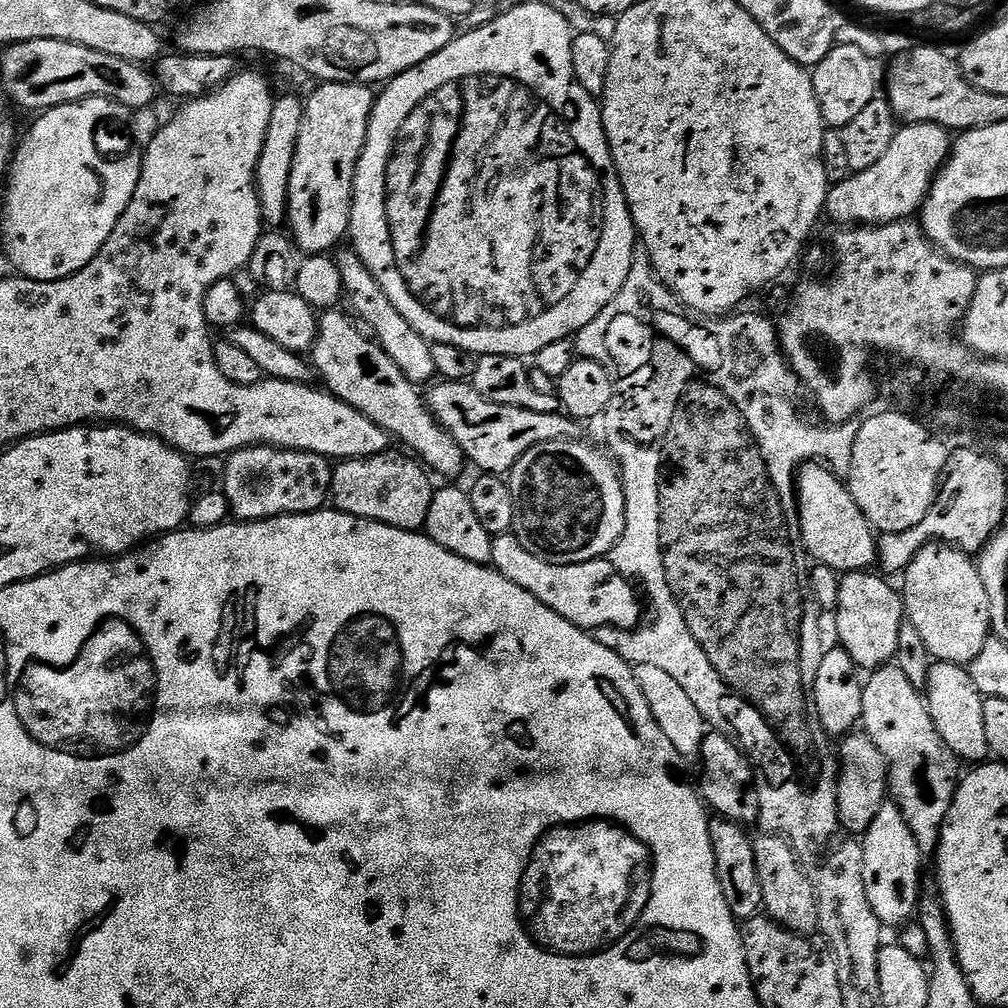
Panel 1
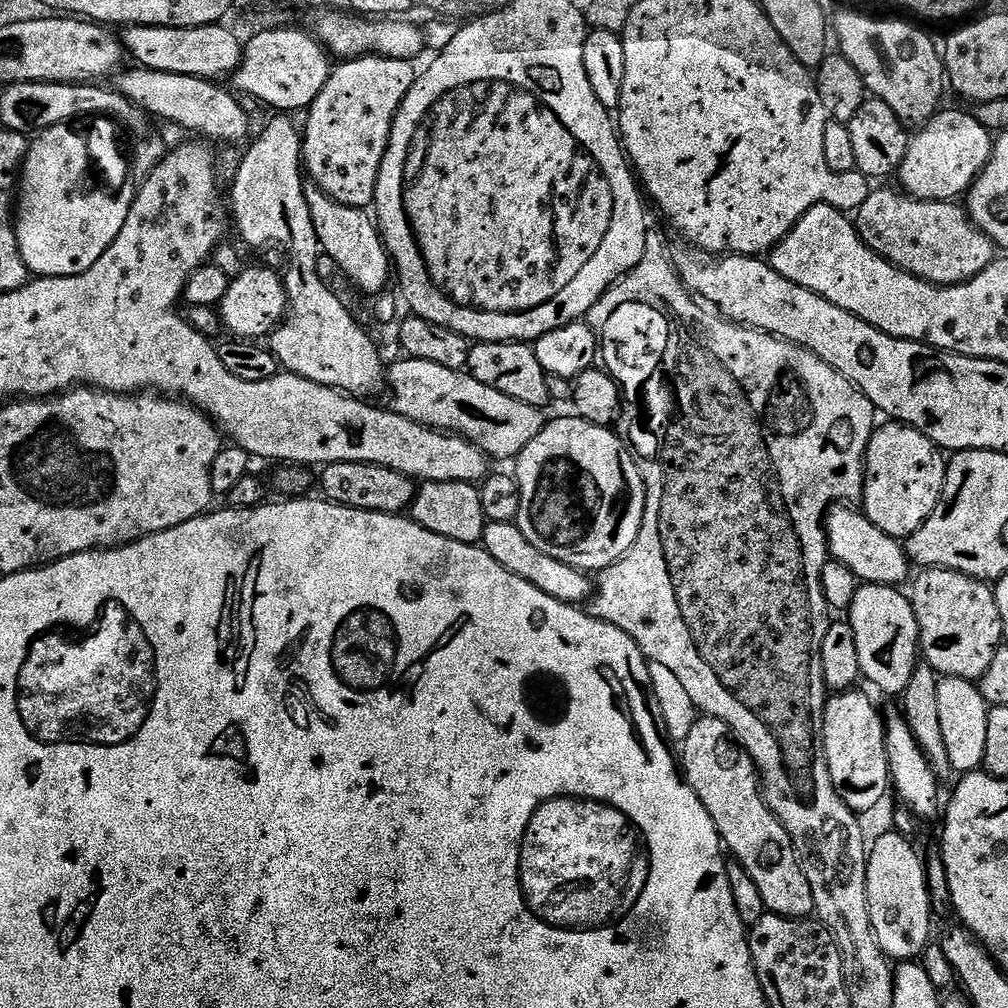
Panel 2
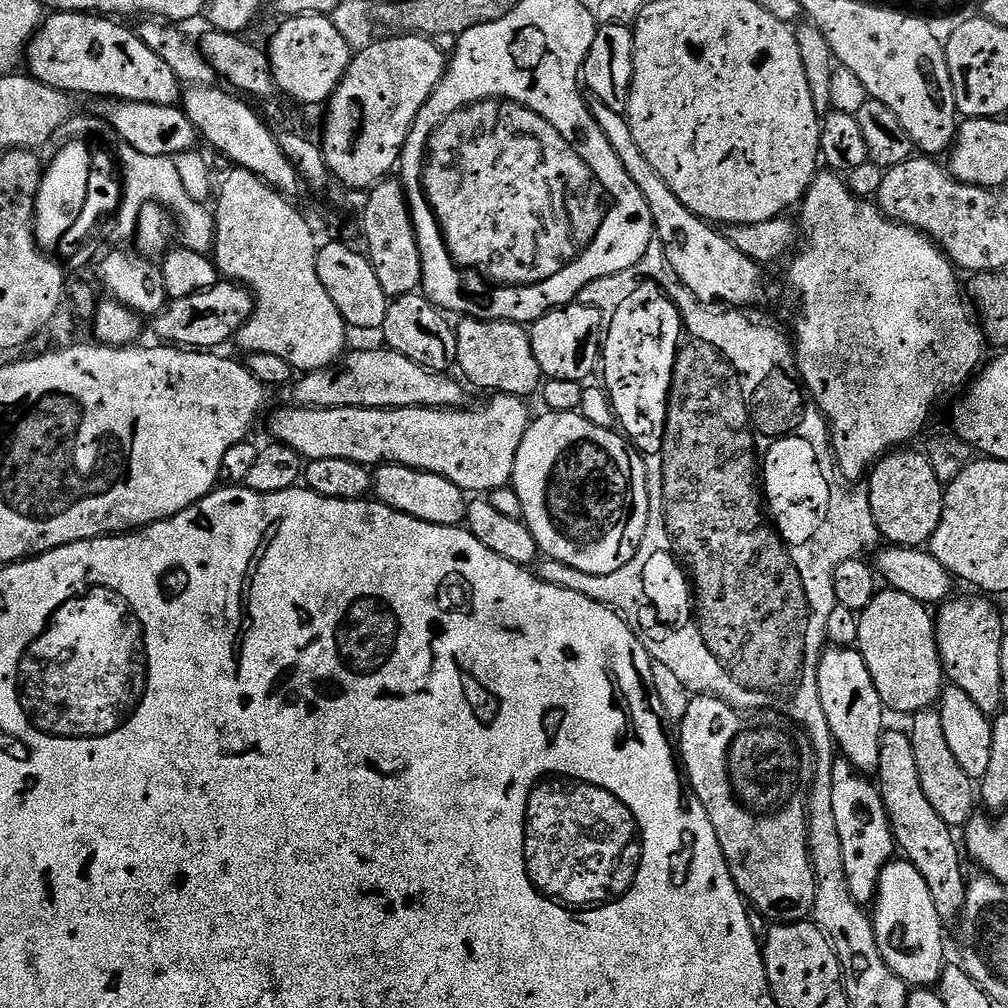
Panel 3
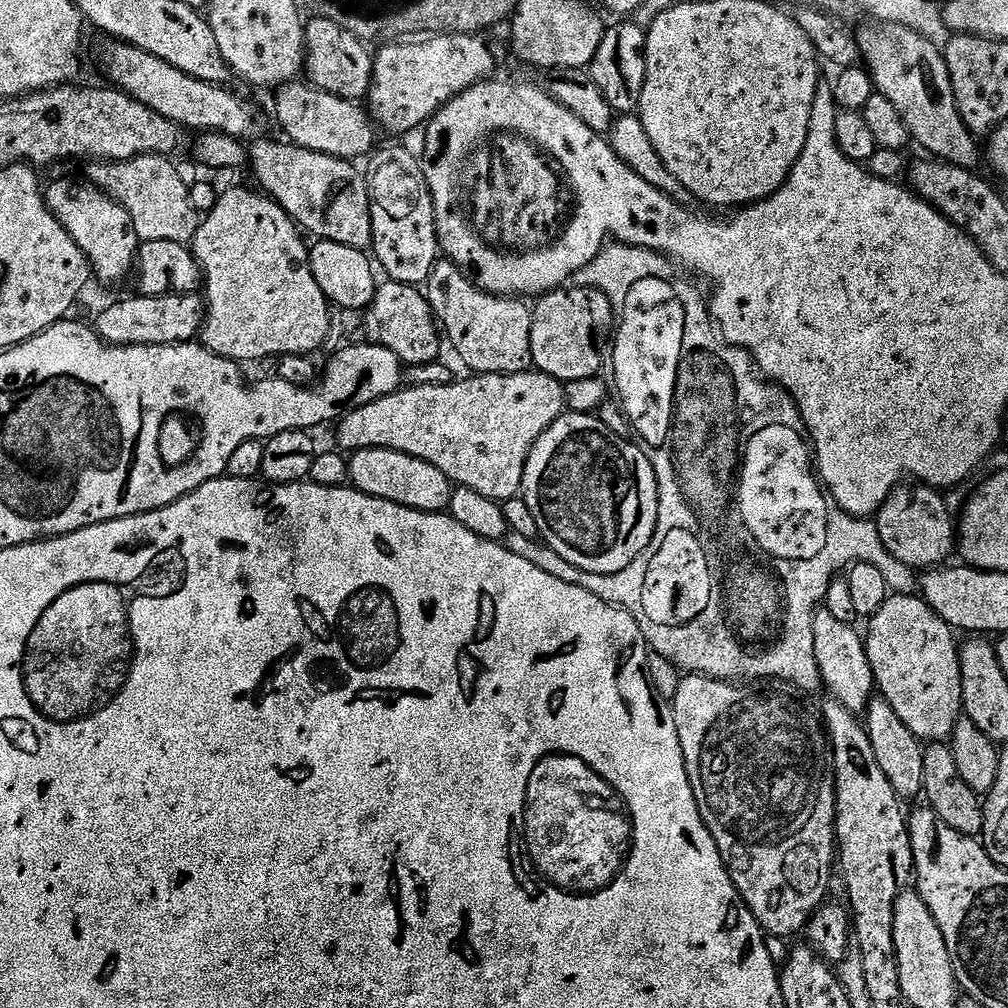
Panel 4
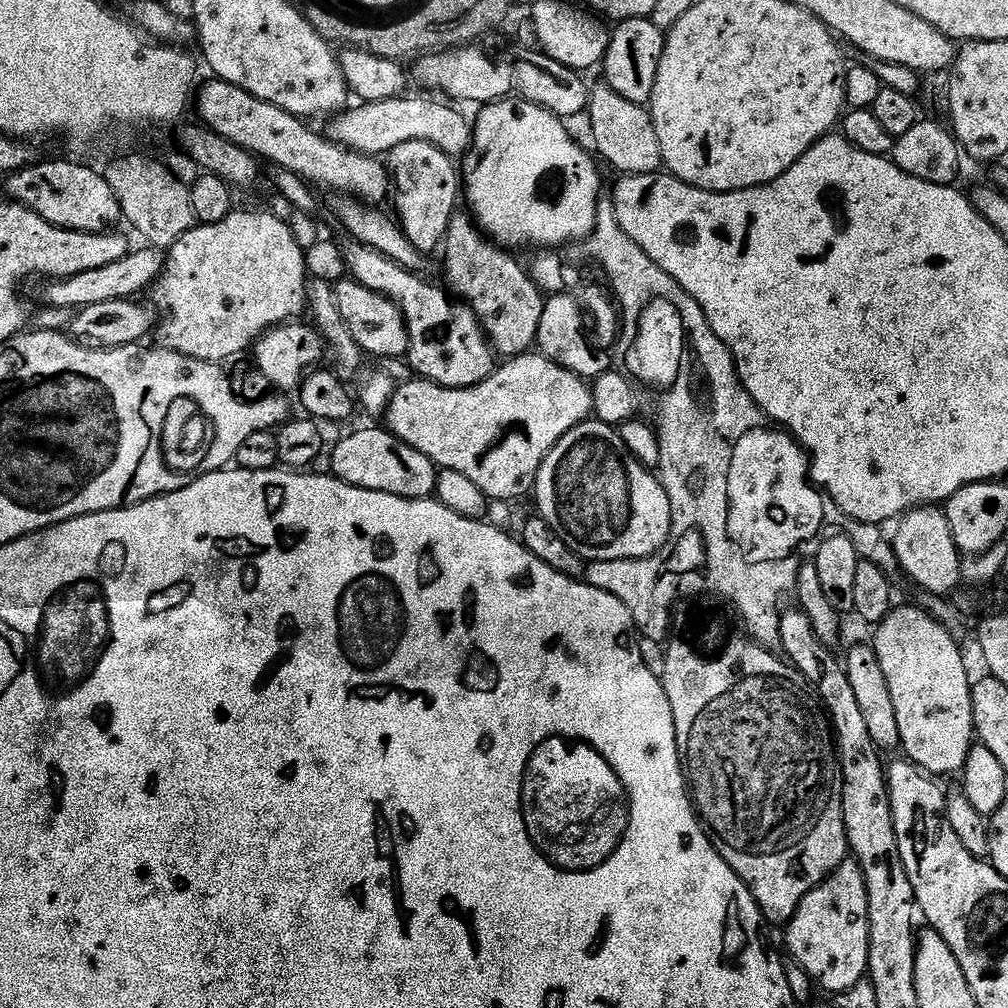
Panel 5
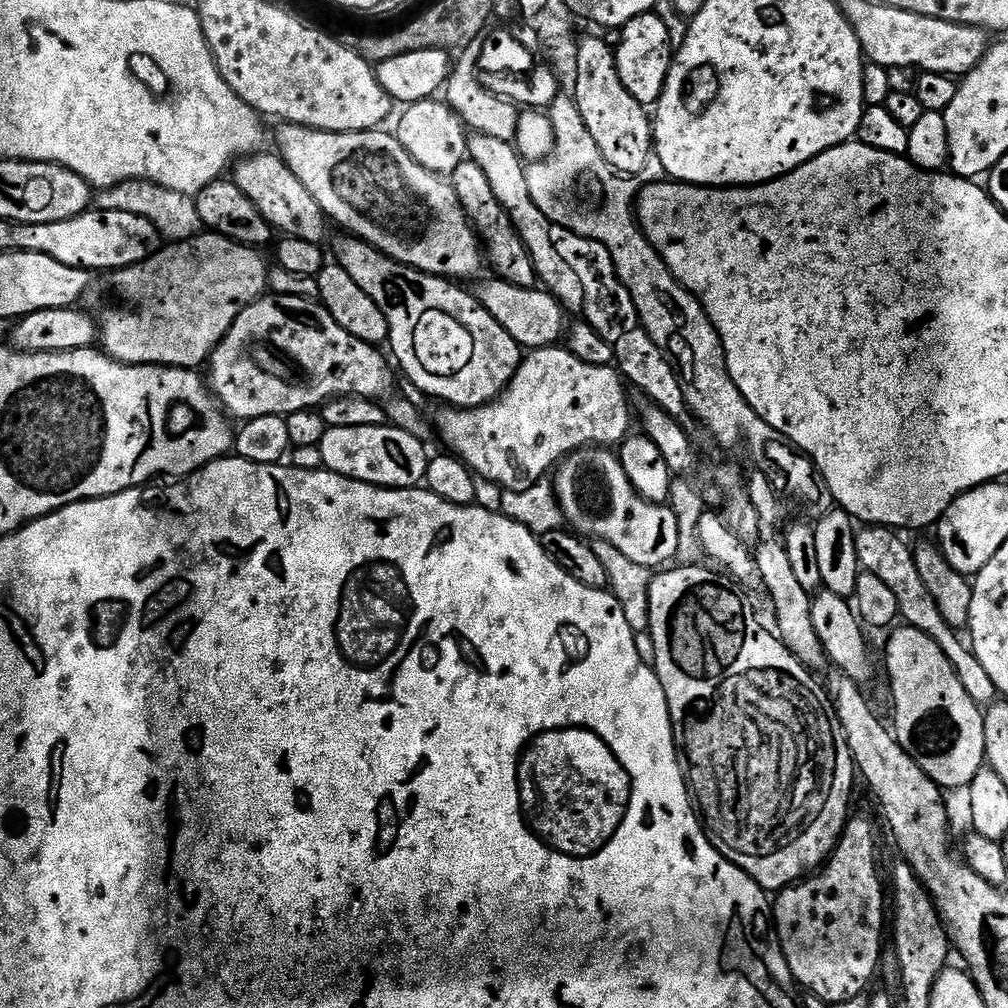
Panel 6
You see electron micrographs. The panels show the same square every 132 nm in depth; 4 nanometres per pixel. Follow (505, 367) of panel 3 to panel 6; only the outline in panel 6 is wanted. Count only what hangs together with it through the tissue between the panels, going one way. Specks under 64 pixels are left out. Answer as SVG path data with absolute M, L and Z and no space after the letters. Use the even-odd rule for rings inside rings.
M465 162L452 171L451 183L456 190L456 197L462 206L462 210L471 220L476 235L480 237L483 251L486 253L487 263L493 268L495 275L501 280L517 284L522 288L531 288L537 283L538 277L530 254L522 242L522 238L516 233L516 227L512 225L512 220L508 217L508 212L494 198L494 190L490 190L490 182L486 174L477 164Z

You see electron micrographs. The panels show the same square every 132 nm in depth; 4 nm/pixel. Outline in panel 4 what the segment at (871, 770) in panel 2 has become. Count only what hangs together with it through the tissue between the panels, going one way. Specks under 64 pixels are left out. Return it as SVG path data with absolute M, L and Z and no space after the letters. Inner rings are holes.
M825 610L817 611L814 618L814 658L820 667L823 687L828 688L831 699L842 702L851 712L860 714L868 707L874 695L872 667L868 661L868 649L863 635L855 632L856 628Z

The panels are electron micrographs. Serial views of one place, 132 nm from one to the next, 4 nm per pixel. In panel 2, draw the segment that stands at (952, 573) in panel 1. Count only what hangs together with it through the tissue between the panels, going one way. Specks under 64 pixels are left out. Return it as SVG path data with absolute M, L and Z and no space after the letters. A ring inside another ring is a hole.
M929 568L919 575L916 585L910 591L910 599L920 627L920 652L923 659L941 677L953 676L979 682L990 667L997 648L1001 647L1003 640L1000 639L1006 636L995 591L983 580L973 580L966 574L945 568Z

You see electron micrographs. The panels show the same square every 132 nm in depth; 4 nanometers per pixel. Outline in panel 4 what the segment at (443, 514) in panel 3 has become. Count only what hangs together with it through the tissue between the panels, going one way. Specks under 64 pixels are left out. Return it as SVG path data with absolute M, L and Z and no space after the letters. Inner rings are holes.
M367 448L351 453L348 460L348 478L351 487L362 494L382 498L386 502L394 502L398 506L413 508L419 512L444 514L452 507L454 485L446 478L446 474L442 474L438 466L430 466L430 462L422 462L422 458L414 458L398 450Z

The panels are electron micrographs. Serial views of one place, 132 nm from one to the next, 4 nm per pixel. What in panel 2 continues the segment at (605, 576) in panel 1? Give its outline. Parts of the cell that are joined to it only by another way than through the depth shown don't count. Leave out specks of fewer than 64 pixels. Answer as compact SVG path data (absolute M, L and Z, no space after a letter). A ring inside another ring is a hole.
M515 522L485 523L482 547L496 567L510 570L512 576L517 576L525 584L538 586L538 590L550 594L550 598L558 598L563 604L580 606L593 595L593 581L581 569L571 568L566 562L558 562L558 558L550 558L550 554L542 554L542 550L530 546L530 542L526 542L526 534L522 534Z

